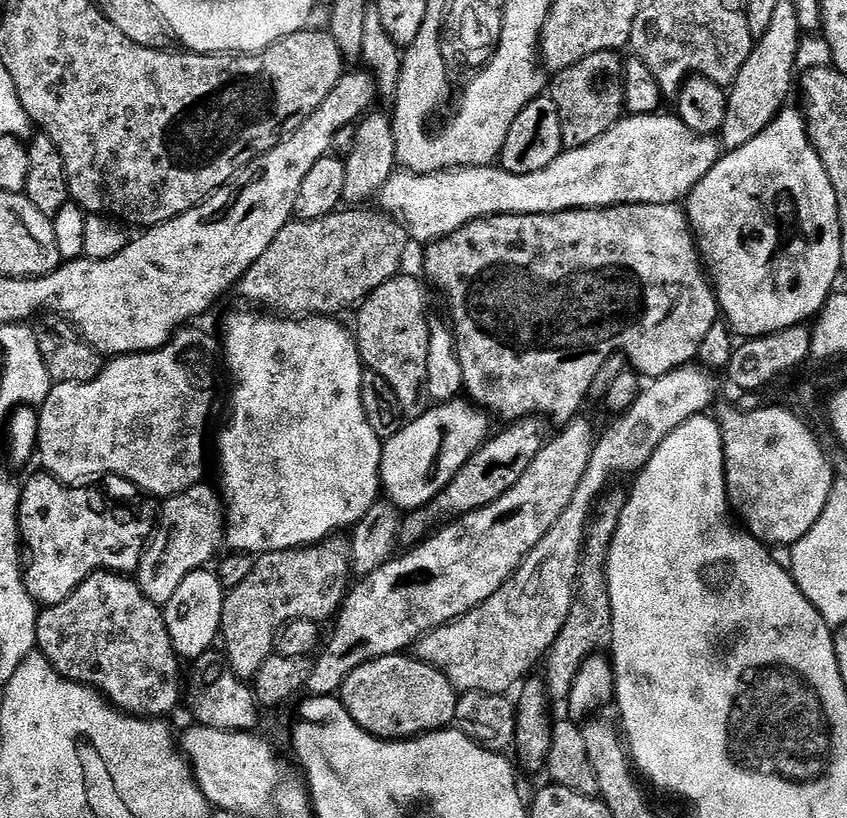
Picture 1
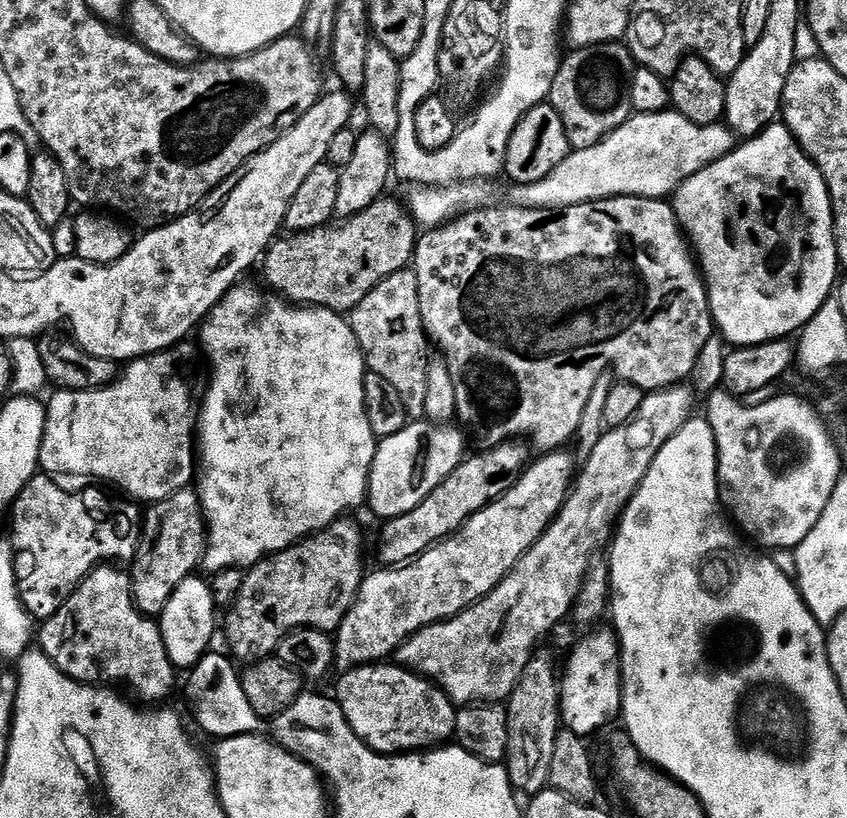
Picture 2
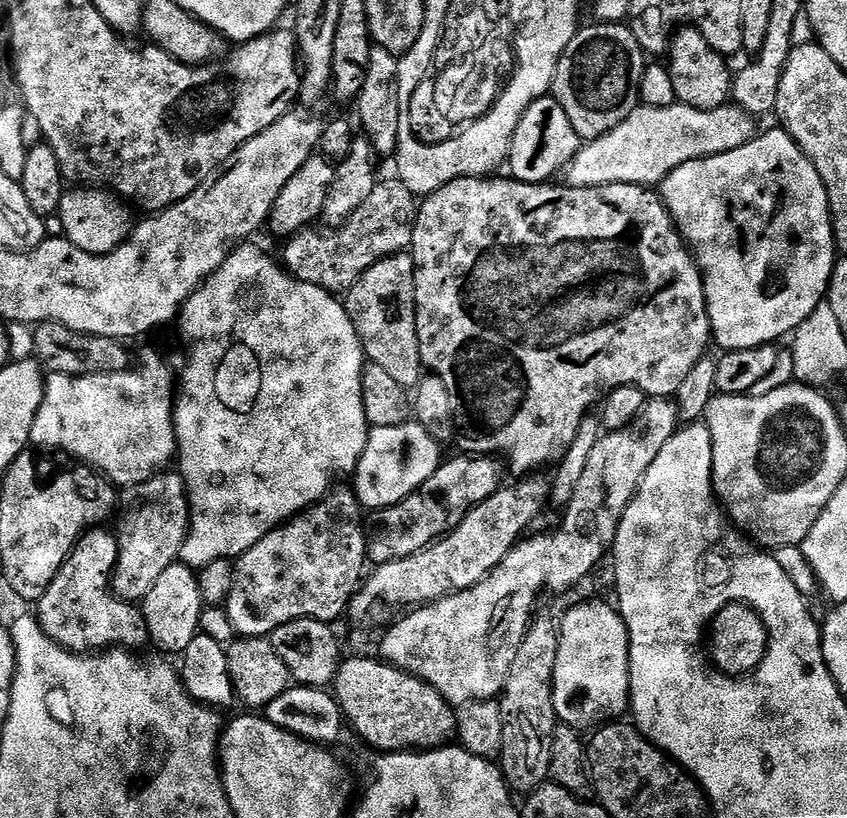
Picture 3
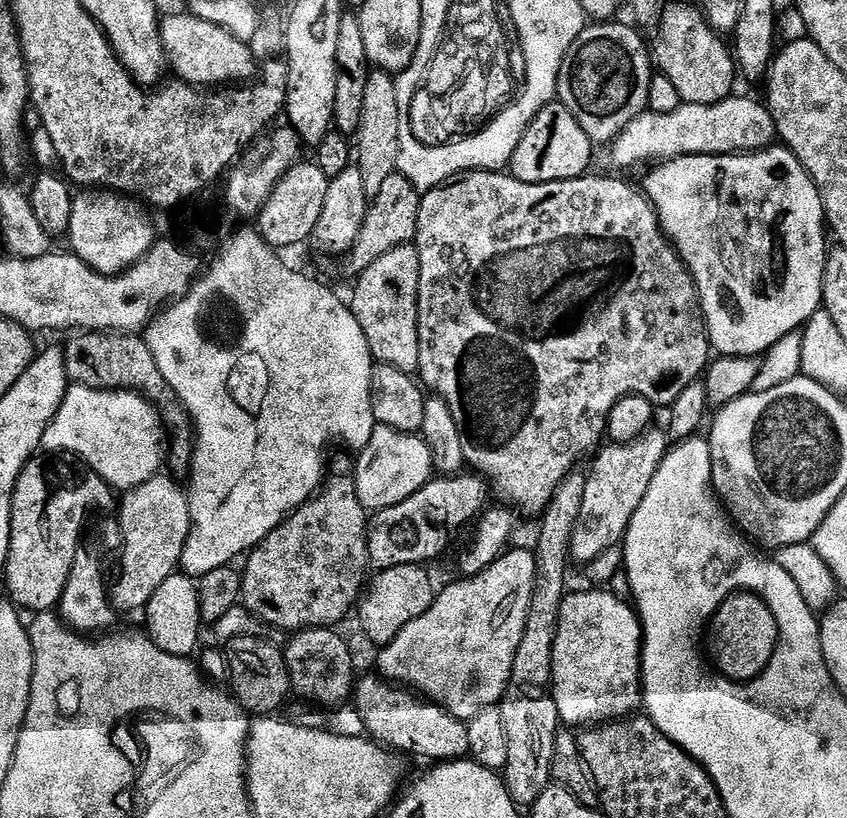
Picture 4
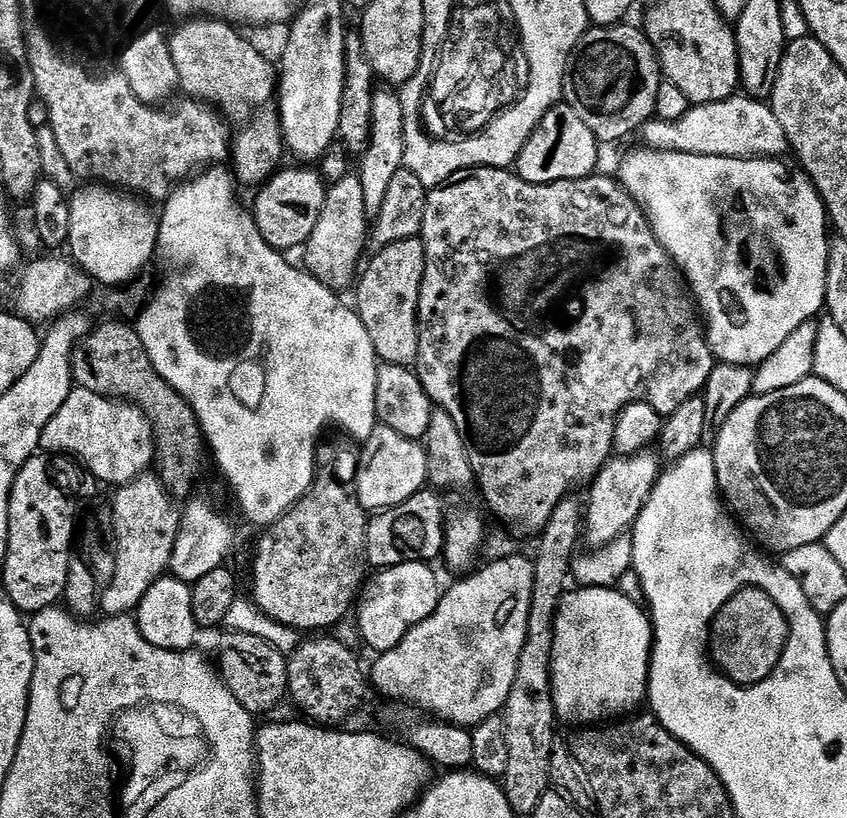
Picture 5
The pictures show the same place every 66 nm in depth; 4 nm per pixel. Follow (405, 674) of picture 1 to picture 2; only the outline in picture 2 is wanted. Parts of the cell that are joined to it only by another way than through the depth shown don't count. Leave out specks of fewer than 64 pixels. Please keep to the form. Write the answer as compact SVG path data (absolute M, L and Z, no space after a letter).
M396 662L361 664L339 679L335 699L340 701L340 709L346 714L354 734L374 751L399 754L427 750L455 737L457 705L436 681Z

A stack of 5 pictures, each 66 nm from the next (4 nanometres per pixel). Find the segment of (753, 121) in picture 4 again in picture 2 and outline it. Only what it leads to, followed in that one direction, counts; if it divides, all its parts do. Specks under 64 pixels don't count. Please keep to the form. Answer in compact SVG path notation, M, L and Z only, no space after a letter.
M674 110L656 113L639 113L628 117L626 123L614 130L604 140L599 140L589 148L569 151L568 157L546 178L533 184L516 184L509 190L507 199L524 208L565 208L575 204L599 202L615 196L641 196L651 200L671 197L698 170L709 168L716 160L721 160L737 147L738 140L731 128L724 122L718 124L699 124L692 122Z

